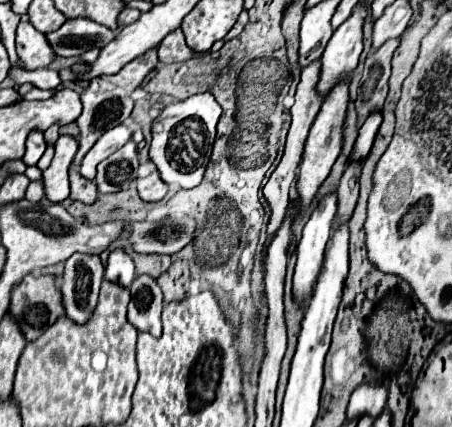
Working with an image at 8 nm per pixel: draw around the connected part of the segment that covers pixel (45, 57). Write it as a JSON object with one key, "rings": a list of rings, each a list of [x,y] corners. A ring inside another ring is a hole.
{"rings":[[[24,20],[20,21],[16,29],[16,53],[30,71],[44,69],[58,57],[52,45],[48,43],[46,35],[40,33],[32,23]]]}

